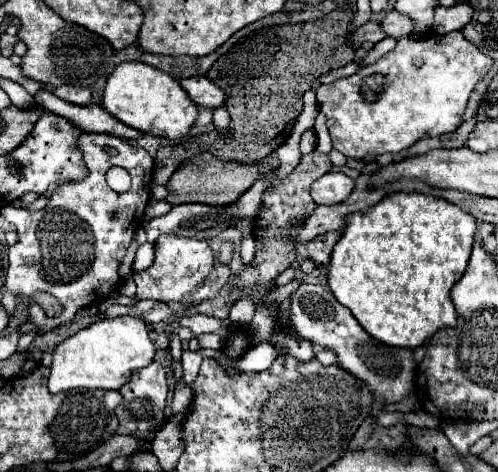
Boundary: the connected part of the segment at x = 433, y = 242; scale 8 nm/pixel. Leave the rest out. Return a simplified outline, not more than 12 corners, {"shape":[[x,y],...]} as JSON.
{"shape":[[392,192],[346,216],[328,286],[370,336],[456,324],[474,216]]}

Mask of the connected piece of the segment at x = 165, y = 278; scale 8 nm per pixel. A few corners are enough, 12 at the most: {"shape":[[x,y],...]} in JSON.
{"shape":[[162,234],[134,272],[140,300],[180,302],[206,280],[206,240]]}

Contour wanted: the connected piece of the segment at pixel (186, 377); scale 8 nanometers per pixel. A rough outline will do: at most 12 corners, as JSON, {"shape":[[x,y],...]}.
{"shape":[[182,352],[182,384],[192,384],[202,352]]}

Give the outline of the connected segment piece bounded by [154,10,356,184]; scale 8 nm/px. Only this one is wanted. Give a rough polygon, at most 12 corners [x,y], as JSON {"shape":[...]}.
{"shape":[[352,10],[254,22],[206,72],[228,132],[160,146],[154,184],[202,150],[246,164],[290,136],[312,82],[356,58]]}

